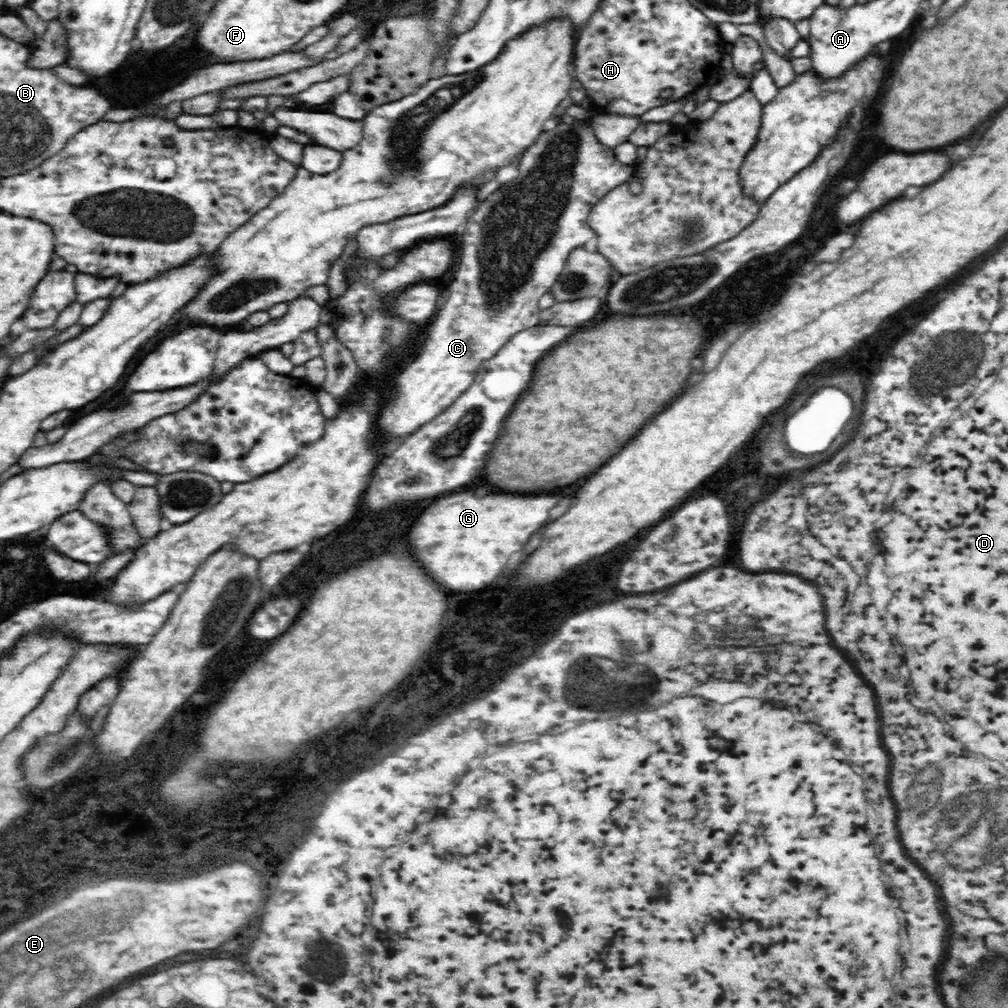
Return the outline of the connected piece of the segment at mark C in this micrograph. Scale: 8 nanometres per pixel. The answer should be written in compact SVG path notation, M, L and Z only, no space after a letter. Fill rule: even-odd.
M583 98L578 106L582 107L587 116L582 119L575 119L570 124L558 124L551 130L542 131L542 134L538 136L536 142L530 145L528 149L522 154L518 165L519 176L506 184L502 184L498 188L498 192L494 192L492 196L488 196L480 208L468 217L468 226L466 226L466 232L462 234L462 252L458 256L458 274L454 274L454 280L450 284L450 296L446 300L446 304L442 306L442 310L434 316L432 324L426 324L426 327L430 326L430 336L420 352L420 356L406 366L406 370L396 378L396 390L392 390L388 402L384 404L382 412L380 412L380 420L378 420L378 426L380 426L380 434L382 434L382 442L390 442L390 440L398 440L398 438L404 438L408 434L414 433L420 426L426 424L436 418L440 412L444 412L459 396L469 390L470 385L474 382L475 374L480 368L483 362L490 360L494 355L498 354L498 351L503 347L515 334L522 332L522 330L529 329L530 327L538 325L539 322L539 300L543 294L551 292L551 286L557 281L558 275L565 269L566 258L579 247L589 247L596 240L597 236L594 233L594 229L589 226L588 218L590 210L593 209L594 205L597 205L601 201L602 196L605 196L610 190L616 188L616 186L622 185L622 182L629 181L632 172L634 171L633 165L622 164L614 154L614 149L609 146L604 146L594 134L591 120L594 118L594 114L589 114L589 106L591 102L587 98Z

